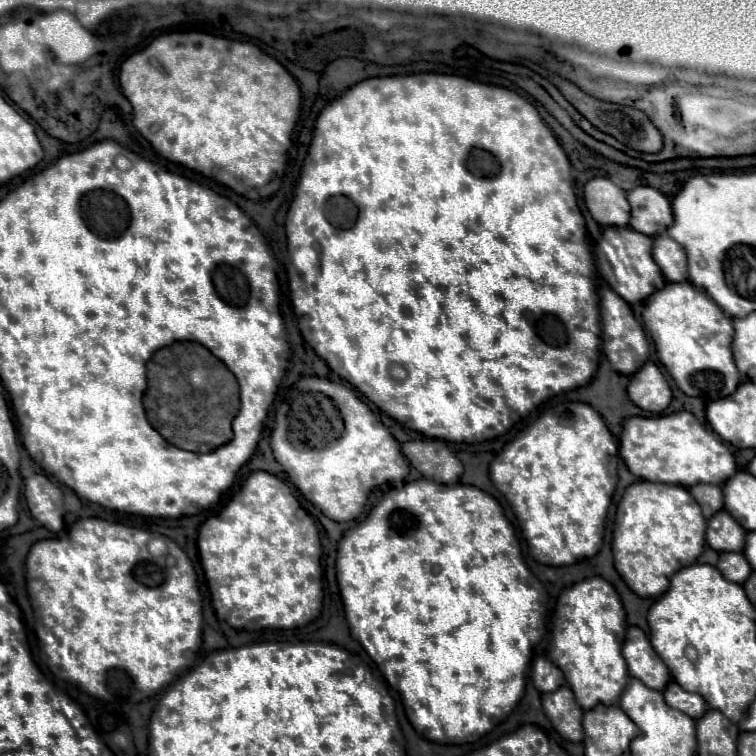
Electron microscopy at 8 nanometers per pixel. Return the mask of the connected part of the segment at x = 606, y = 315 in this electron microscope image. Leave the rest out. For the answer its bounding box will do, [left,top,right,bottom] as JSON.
[600,287,648,375]

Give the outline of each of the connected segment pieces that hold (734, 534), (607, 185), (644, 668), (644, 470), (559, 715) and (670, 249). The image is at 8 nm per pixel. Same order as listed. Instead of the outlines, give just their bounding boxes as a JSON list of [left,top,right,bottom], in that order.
[[706,511,744,553],[584,177,630,227],[622,629,670,689],[620,411,736,487],[542,685,582,741],[652,235,688,281]]

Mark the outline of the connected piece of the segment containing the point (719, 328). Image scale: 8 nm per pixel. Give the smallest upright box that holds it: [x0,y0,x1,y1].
[642,283,740,403]

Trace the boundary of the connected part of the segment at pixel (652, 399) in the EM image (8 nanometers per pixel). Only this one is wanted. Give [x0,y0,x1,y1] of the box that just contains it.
[628,363,672,413]

